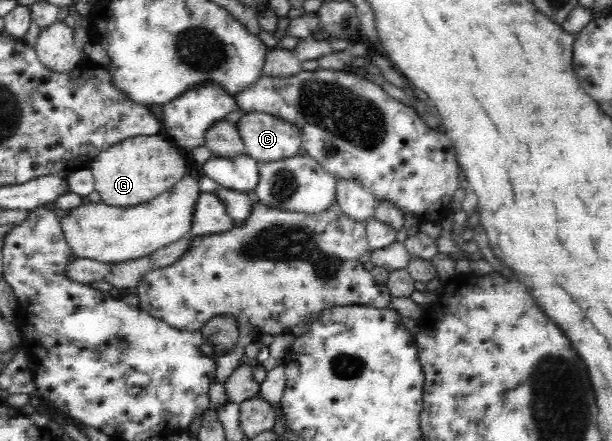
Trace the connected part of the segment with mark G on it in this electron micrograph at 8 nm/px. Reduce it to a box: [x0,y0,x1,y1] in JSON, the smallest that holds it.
[88,136,187,206]

